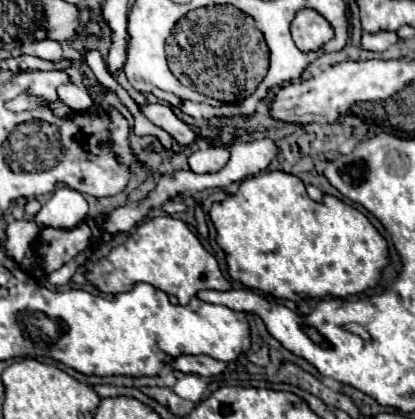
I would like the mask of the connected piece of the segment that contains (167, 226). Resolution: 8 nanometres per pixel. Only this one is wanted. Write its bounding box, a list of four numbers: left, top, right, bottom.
[88,218,230,306]

